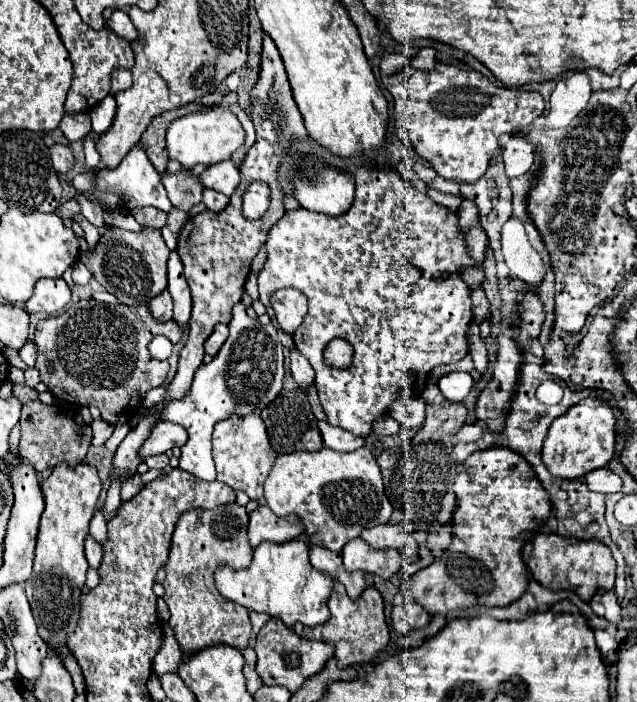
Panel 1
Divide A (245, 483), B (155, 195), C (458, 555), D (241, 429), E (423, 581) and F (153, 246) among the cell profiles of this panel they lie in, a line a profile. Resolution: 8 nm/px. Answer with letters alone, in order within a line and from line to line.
A D
B
C E
F

